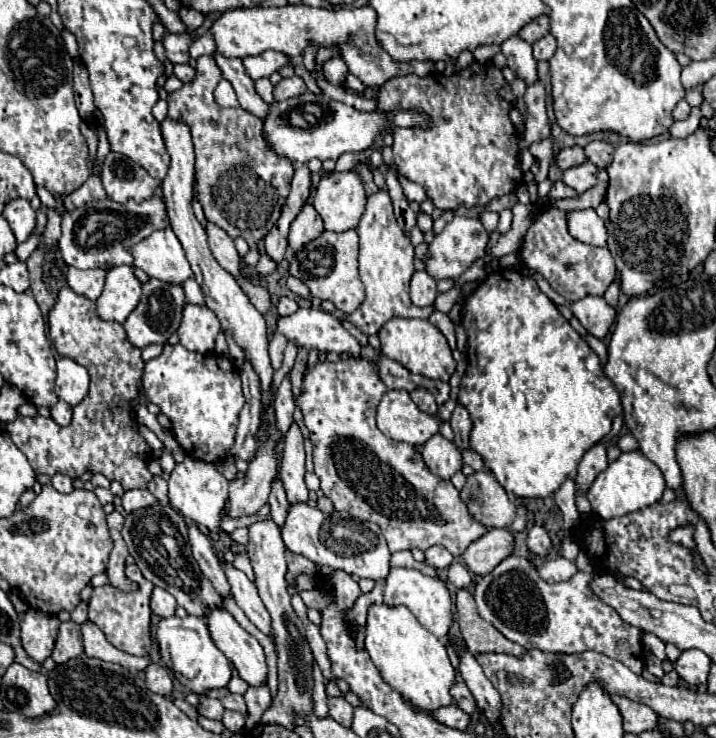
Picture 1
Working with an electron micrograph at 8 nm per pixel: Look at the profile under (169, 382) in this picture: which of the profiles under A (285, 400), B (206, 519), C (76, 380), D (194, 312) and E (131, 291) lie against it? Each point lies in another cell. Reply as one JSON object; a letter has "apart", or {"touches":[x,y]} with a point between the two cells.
{"A":"apart","B":{"touches":[200,459]},"C":"apart","D":{"touches":[194,351]},"E":"apart"}

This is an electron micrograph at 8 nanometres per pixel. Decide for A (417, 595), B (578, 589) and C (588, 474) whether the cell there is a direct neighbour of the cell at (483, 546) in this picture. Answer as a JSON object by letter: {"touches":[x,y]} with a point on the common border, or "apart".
{"A":"apart","B":{"touches":[497,565]},"C":"apart"}

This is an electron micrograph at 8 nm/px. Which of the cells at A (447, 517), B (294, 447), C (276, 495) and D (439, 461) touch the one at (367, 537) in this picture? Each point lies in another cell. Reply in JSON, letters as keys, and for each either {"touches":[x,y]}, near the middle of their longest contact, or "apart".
{"A":{"touches":[369,521]},"B":{"touches":[297,502]},"C":{"touches":[286,515]},"D":"apart"}

